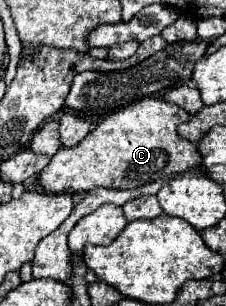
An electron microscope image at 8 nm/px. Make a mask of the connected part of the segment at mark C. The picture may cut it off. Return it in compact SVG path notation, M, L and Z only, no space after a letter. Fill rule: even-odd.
M140 99L128 107L110 113L82 143L62 147L50 163L38 173L40 185L48 193L90 191L94 187L106 189L136 189L146 183L168 179L172 175L200 167L198 147L178 135L178 125L190 119L178 105L160 99Z

